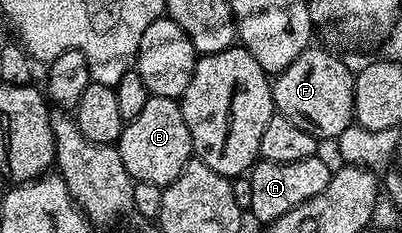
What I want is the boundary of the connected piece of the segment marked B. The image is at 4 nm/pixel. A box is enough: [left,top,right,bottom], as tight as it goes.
[117,94,193,187]

